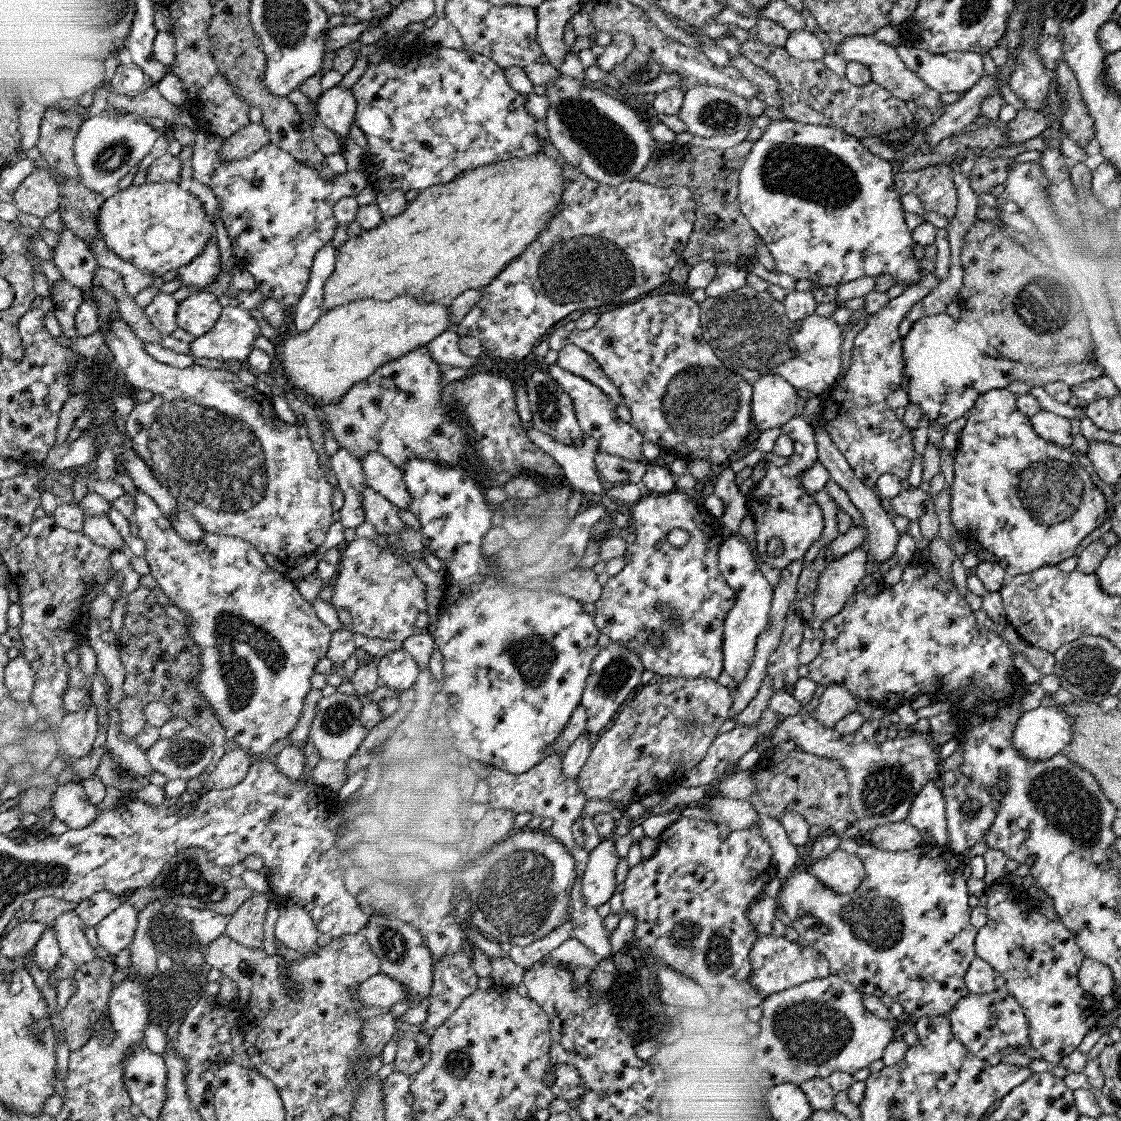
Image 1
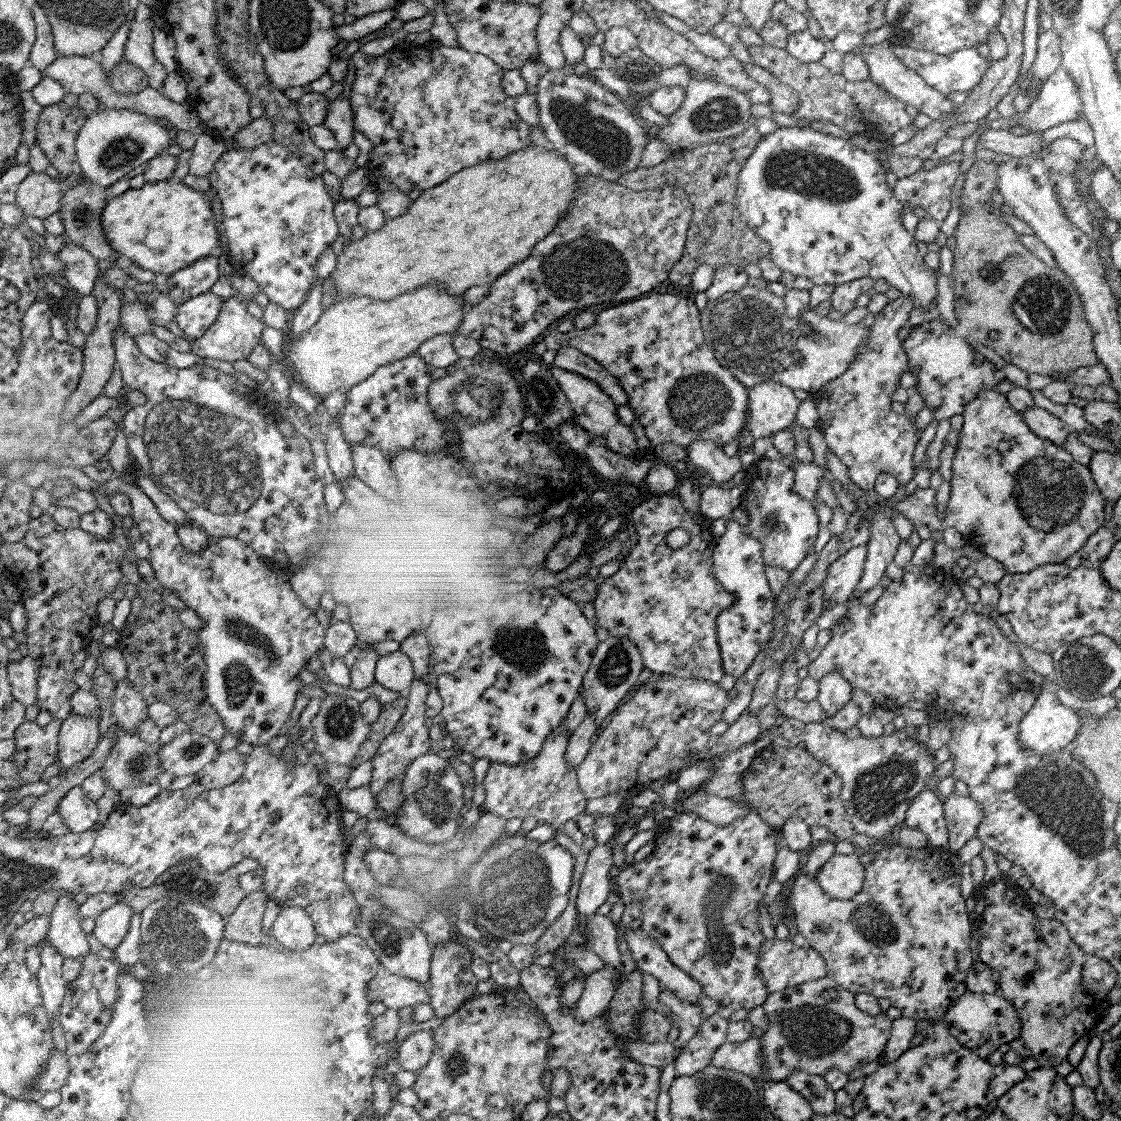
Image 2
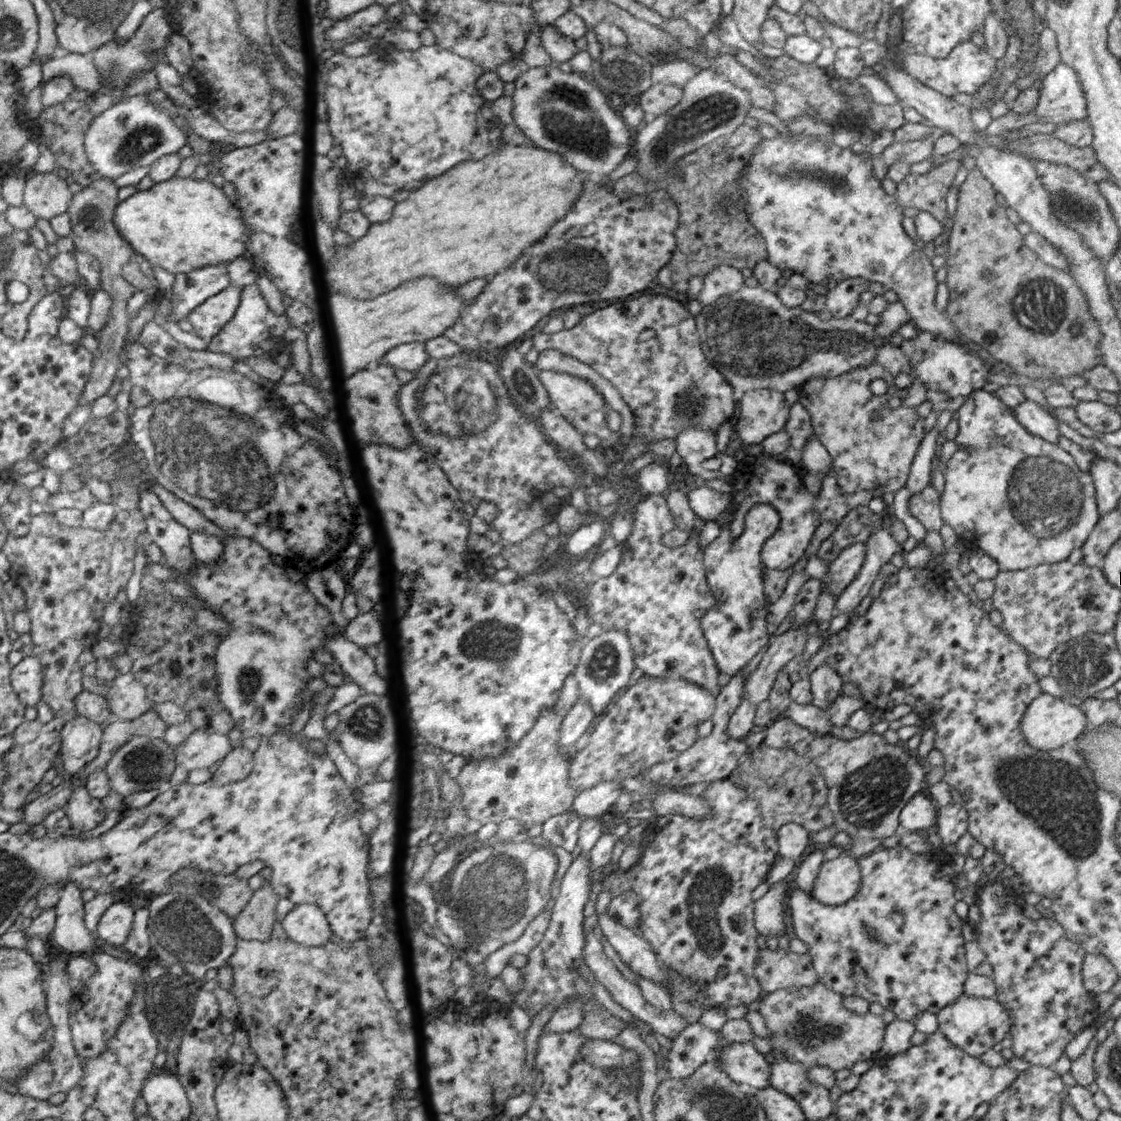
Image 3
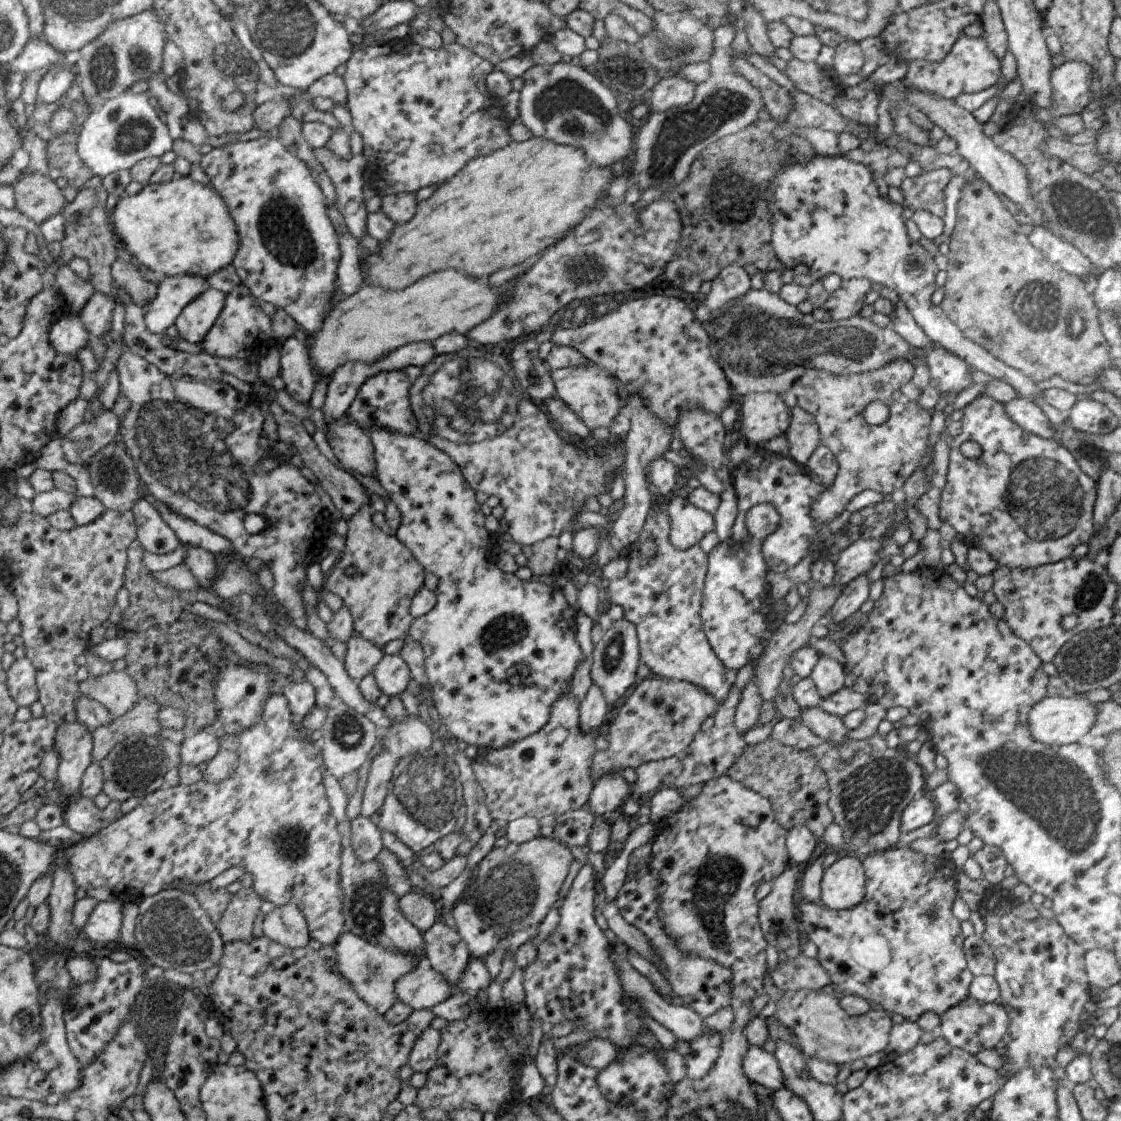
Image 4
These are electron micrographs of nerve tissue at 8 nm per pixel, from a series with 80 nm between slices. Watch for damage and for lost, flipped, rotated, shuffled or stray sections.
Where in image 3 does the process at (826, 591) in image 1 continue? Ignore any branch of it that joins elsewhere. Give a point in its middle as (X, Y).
(842, 573)

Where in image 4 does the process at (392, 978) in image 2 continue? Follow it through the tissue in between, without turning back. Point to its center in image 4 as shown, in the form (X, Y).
(423, 989)

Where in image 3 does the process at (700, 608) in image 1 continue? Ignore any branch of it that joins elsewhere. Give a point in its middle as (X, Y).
(658, 595)

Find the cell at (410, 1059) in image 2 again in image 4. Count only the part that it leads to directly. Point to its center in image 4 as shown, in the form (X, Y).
(425, 1054)

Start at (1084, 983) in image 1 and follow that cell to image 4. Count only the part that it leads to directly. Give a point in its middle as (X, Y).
(1102, 969)

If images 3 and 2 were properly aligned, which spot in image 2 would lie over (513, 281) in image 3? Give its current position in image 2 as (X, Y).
(527, 279)

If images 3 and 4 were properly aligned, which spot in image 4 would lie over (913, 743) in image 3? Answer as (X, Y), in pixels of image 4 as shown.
(917, 742)

